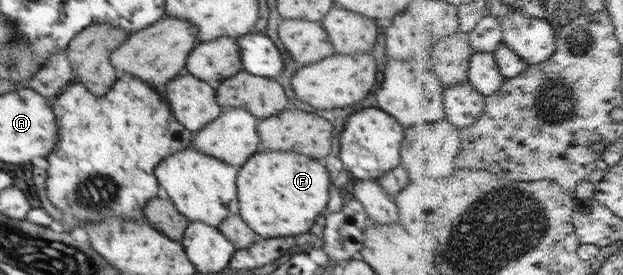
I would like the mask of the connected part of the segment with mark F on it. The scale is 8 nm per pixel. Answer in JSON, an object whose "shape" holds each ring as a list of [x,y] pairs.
{"shape":[[[260,149],[239,167],[238,206],[242,220],[264,238],[298,236],[310,230],[314,220],[324,214],[330,196],[330,174],[322,164],[298,152]]]}

